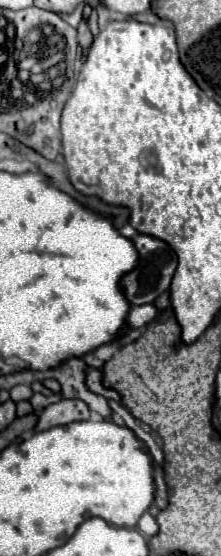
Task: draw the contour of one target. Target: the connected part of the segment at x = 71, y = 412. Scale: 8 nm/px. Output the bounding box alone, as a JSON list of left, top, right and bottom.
[35,400,89,432]

